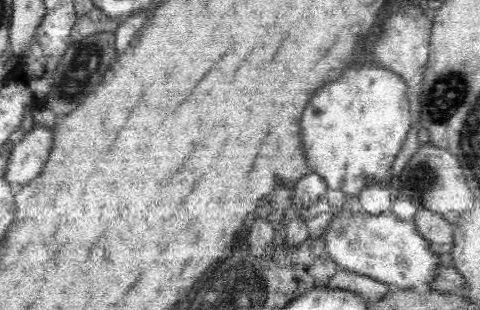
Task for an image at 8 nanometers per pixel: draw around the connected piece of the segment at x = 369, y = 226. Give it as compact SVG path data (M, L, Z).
M342 211L336 215L336 219L332 219L332 227L328 229L328 233L330 235L328 235L327 257L330 257L335 265L387 284L394 283L400 289L425 290L425 286L436 279L438 267L441 265L440 259L434 254L435 248L423 239L413 219L402 220L394 217L392 213L370 214Z

